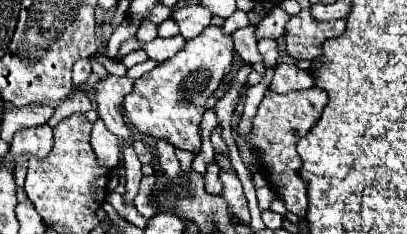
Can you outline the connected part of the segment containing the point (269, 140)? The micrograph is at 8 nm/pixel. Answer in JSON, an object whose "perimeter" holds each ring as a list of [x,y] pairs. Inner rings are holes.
{"perimeter":[[[311,87],[303,91],[309,91],[309,95],[299,91],[291,91],[287,95],[267,93],[257,109],[257,115],[253,117],[253,131],[251,131],[253,143],[267,155],[263,161],[265,177],[273,185],[275,193],[285,201],[287,209],[299,217],[305,217],[307,211],[307,187],[299,177],[301,157],[295,145],[315,125],[315,121],[321,117],[323,107],[327,105],[327,93],[323,89]]]}

